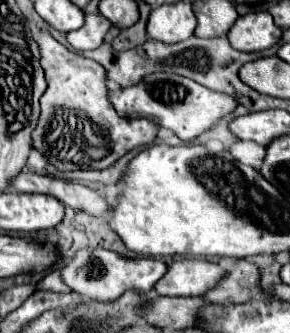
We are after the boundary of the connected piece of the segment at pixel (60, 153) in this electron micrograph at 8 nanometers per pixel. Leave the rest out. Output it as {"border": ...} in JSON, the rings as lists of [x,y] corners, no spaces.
{"border":[[[35,28],[33,40],[41,52],[41,66],[49,88],[41,96],[41,116],[31,134],[31,146],[39,150],[49,164],[61,172],[103,170],[135,146],[155,140],[157,126],[153,122],[139,120],[139,124],[131,124],[129,118],[119,116],[109,104],[105,68],[101,68],[101,64],[67,50],[45,30]]]}

